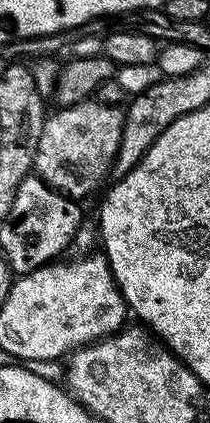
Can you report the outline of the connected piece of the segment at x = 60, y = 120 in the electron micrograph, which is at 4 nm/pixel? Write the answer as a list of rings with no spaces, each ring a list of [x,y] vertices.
[[[98,101],[52,110],[37,141],[34,174],[47,182],[54,191],[83,201],[90,191],[97,190],[99,186],[102,188],[103,178],[112,174],[117,149],[121,145],[124,116],[120,108]]]

